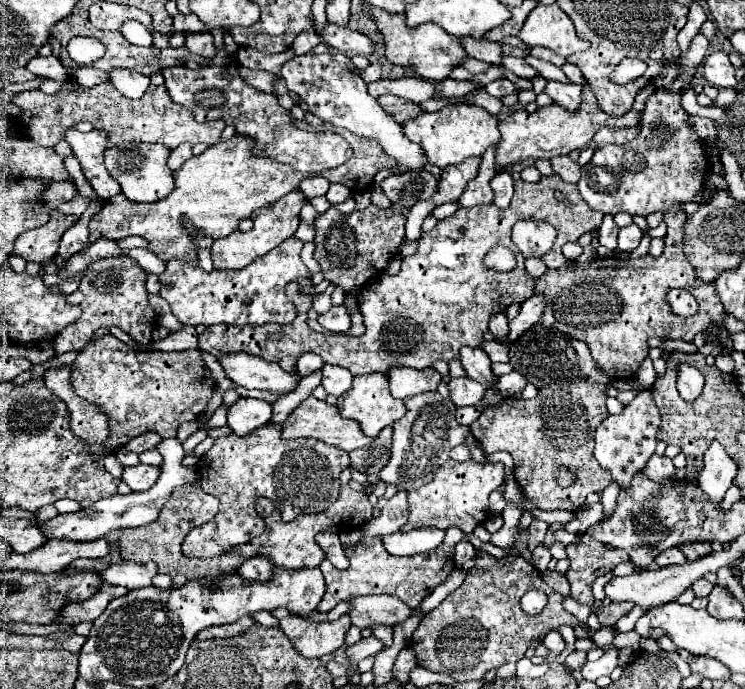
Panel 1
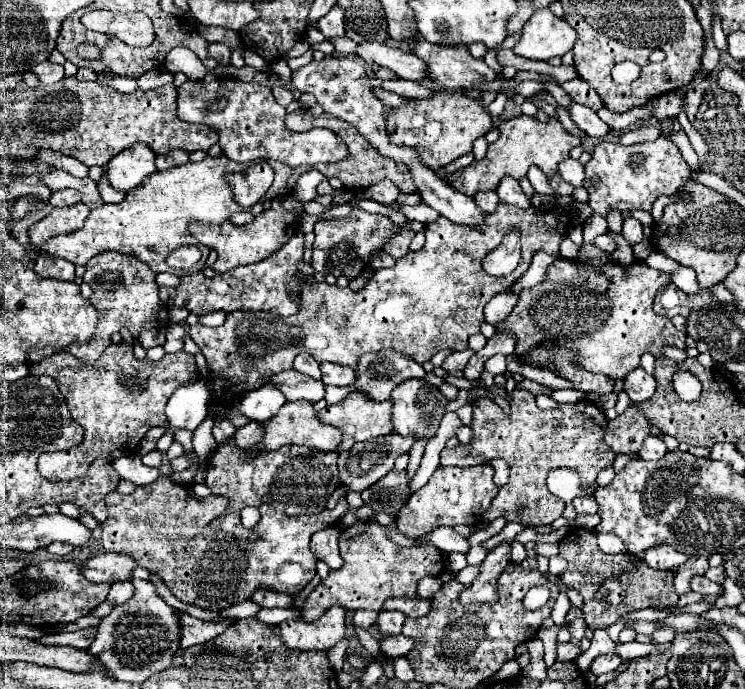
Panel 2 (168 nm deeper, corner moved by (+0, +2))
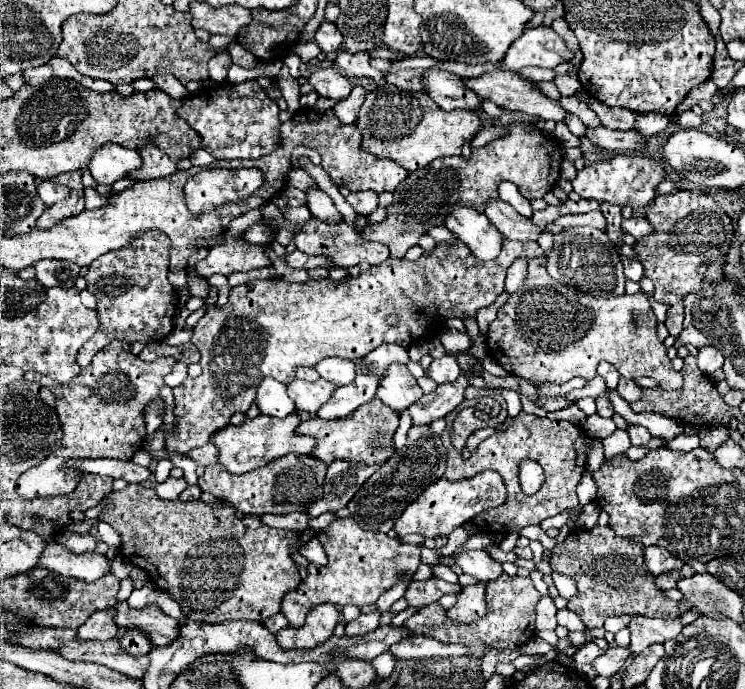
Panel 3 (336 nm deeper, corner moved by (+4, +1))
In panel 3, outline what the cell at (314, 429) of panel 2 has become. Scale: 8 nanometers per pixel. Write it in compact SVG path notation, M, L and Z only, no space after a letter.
M292 412L292 416L286 418L272 418L272 416L256 416L252 420L244 420L240 426L226 426L212 434L212 442L220 450L220 464L230 472L230 474L244 474L254 468L260 468L268 464L274 458L286 456L288 452L298 452L298 454L310 454L314 450L314 440L312 436L298 436L296 428L300 424L298 412Z

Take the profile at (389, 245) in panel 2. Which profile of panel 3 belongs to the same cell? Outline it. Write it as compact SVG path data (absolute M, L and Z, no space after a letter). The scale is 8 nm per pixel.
M510 124L508 134L478 148L468 160L462 156L446 156L434 160L422 170L410 172L408 178L394 190L394 204L388 206L388 218L380 224L364 228L362 236L366 240L386 244L390 248L390 258L404 258L406 250L414 246L430 226L442 224L444 206L460 204L484 212L486 200L496 198L498 184L504 180L514 182L528 200L542 198L556 184L562 160L564 154L560 144L554 138L542 134L542 130L534 128L534 124Z

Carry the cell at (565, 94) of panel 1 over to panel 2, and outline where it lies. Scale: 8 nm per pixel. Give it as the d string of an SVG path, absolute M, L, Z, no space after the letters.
M572 103L570 107L570 117L574 119L574 123L588 135L588 137L604 137L608 135L612 129L600 121L600 117L596 115L596 111L584 107L584 105L578 105L578 103Z

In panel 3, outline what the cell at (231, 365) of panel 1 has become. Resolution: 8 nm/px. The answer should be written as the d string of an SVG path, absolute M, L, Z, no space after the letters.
M294 378L290 384L286 384L286 388L288 388L288 396L294 400L298 410L306 410L306 412L314 414L332 396L336 386L326 382L324 378L320 378L316 382Z

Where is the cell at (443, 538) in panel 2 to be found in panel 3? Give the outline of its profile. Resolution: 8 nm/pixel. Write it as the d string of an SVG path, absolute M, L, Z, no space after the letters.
M466 550L452 556L454 564L460 566L466 574L478 578L478 580L494 580L502 574L502 564L498 564L494 558L490 558L484 550Z

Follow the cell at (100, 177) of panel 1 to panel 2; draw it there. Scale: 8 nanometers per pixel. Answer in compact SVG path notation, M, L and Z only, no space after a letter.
M104 175L104 177L102 177L102 181L98 183L98 191L100 191L100 195L102 195L104 203L120 203L120 201L125 198L124 193L120 193L120 191L112 189L110 185L106 185L106 175Z

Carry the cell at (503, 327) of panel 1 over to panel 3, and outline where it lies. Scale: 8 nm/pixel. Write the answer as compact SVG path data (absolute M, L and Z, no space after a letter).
M516 260L506 274L506 286L504 292L506 294L514 294L518 290L522 290L522 282L526 280L526 272L528 272L528 260Z

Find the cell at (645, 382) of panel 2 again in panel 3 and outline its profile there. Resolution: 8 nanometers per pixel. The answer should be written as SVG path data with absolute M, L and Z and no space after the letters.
M620 378L618 386L616 386L616 392L626 400L626 402L636 402L642 398L642 386L634 380L626 380L626 378Z

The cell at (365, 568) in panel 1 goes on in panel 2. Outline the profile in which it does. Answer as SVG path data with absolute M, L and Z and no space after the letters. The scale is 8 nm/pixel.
M356 521L354 525L344 529L338 537L338 547L344 559L344 567L330 571L328 577L322 579L320 585L306 597L300 615L308 623L318 619L332 605L340 605L352 611L356 609L380 611L386 599L416 595L416 585L422 577L440 575L444 569L442 553L432 543L402 549L390 541L386 529L376 521L371 523Z

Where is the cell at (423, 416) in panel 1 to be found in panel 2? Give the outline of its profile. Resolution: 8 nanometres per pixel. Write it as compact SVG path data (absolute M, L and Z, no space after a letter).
M406 379L392 395L392 423L400 435L418 431L418 439L434 437L448 401L424 379Z

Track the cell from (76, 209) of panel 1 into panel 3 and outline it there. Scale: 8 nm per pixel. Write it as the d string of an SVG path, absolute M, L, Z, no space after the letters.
M38 182L38 196L42 198L46 206L52 206L58 200L64 200L66 196L70 196L70 188L54 184L54 182Z

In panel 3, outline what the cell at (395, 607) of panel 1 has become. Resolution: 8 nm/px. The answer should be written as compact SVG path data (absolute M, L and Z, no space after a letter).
M430 578L430 580L424 580L424 582L410 582L404 598L406 598L408 606L422 608L426 604L438 602L440 596L444 596L448 592L458 592L458 590L462 590L462 588L458 588L458 584L448 584L444 580Z

